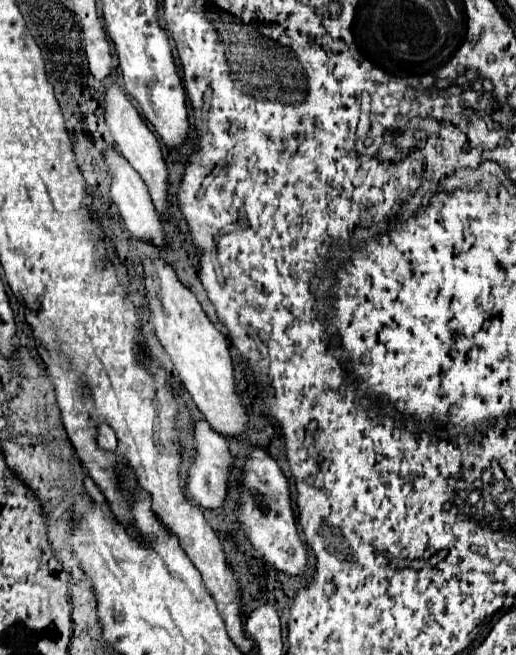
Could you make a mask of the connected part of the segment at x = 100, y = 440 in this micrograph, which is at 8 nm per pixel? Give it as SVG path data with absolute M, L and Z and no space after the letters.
M99 424L99 432L97 432L97 444L103 450L115 450L117 448L117 436L113 432L113 428L109 424Z

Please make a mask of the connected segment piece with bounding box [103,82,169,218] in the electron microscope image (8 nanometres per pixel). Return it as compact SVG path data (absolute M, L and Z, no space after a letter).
M115 82L103 98L103 114L105 114L105 122L113 134L115 146L123 152L123 156L133 164L133 168L137 168L137 172L141 172L141 178L147 182L153 204L157 208L157 212L161 212L163 218L169 218L167 214L167 170L165 170L165 162L163 162L163 152L161 146L155 138L155 134L149 130L147 122L143 120L143 116L139 114L137 106L131 102L131 98L121 90L121 86Z

